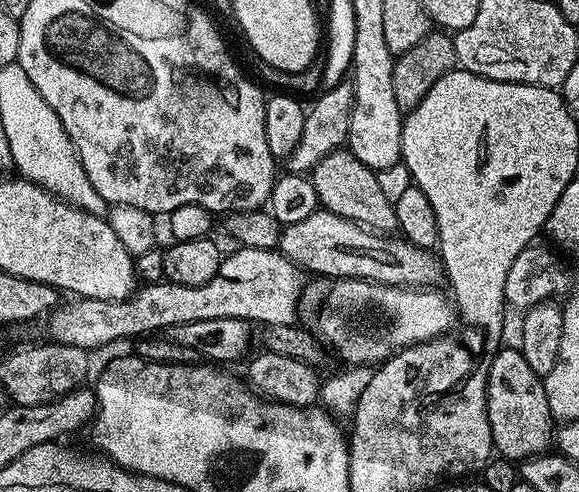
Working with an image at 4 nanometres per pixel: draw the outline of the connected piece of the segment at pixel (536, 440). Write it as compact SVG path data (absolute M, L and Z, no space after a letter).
M501 347L488 362L487 419L493 432L493 448L506 461L520 463L526 457L538 456L550 448L555 437L553 408L547 403L542 377L523 359L520 348Z

